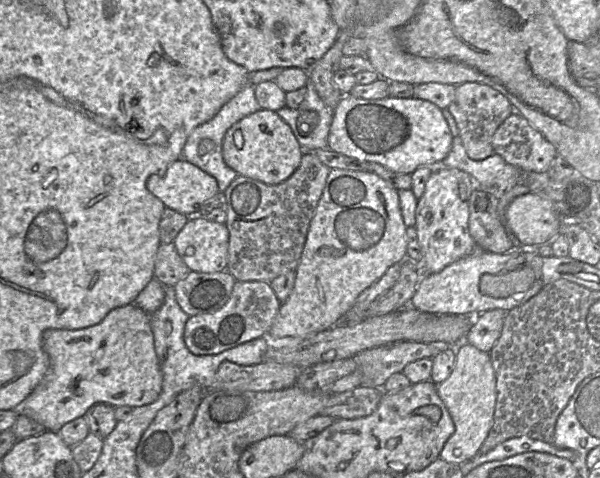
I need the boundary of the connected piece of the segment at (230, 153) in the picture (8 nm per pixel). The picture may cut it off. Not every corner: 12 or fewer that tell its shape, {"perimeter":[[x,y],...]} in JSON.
{"perimeter":[[276,111],[232,125],[223,158],[238,175],[277,185],[306,152]]}

